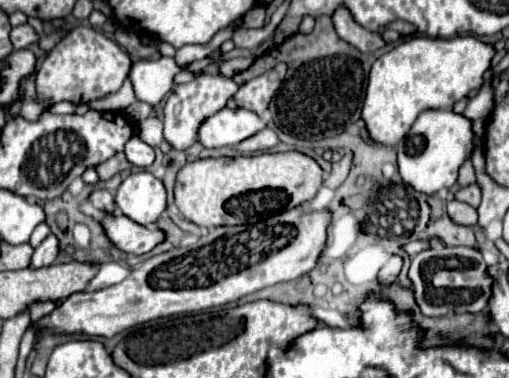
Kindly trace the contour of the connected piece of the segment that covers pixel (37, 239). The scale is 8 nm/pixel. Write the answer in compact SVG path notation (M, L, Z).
M40 223L40 225L34 229L32 237L30 237L30 245L32 245L32 247L38 247L48 235L50 235L50 227L48 227L46 223Z

